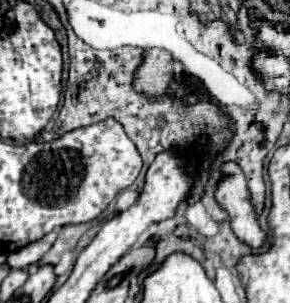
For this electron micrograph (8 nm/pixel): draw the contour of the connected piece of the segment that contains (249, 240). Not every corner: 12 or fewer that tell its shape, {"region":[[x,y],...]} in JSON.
{"region":[[237,163],[215,193],[229,213],[235,235],[261,247],[265,233],[249,201],[249,189]]}

